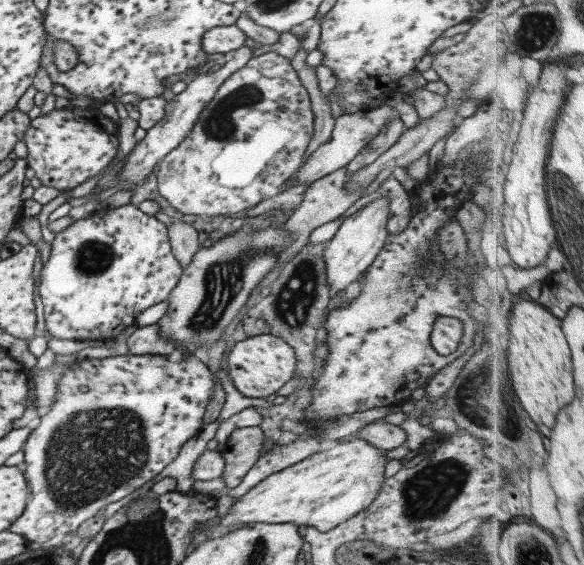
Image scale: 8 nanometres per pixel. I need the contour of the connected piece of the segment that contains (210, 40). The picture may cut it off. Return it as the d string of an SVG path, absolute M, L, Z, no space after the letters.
M236 24L213 27L204 34L202 47L208 55L227 54L244 46L246 38L247 35Z

